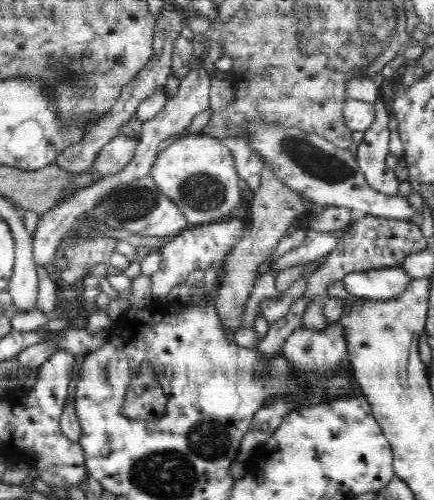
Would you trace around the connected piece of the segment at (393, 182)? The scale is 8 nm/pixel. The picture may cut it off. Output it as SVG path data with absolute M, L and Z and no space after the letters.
M381 97L373 104L376 119L373 125L364 131L361 143L354 147L356 160L368 184L377 190L379 195L397 196L400 181L395 171L387 168L385 163L390 154L389 134L391 131L387 128L387 124L392 115L387 111Z

